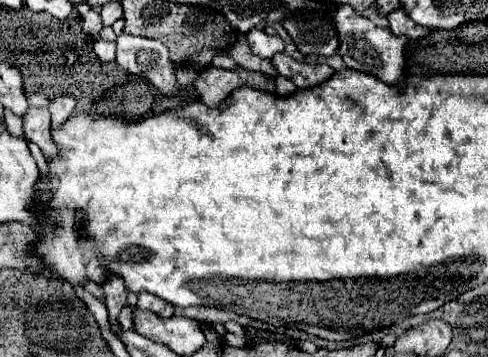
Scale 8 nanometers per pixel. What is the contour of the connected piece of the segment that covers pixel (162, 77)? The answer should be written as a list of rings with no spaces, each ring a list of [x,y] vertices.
[[[122,33],[116,39],[116,63],[132,75],[146,77],[162,95],[172,95],[176,91],[176,73],[174,73],[170,59],[168,59],[168,49],[156,39]]]

